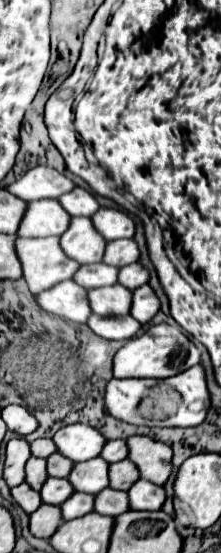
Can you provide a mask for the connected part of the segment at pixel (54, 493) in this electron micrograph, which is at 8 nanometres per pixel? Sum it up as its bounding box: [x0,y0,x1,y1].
[41,478,73,504]

